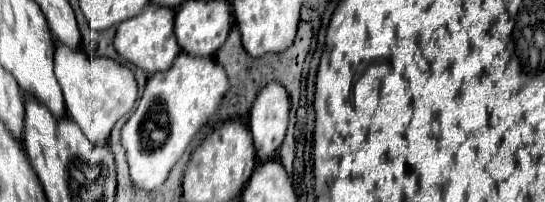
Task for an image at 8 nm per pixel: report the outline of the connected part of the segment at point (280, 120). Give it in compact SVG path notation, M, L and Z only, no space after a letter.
M279 84L263 88L249 114L249 130L255 142L257 158L271 160L283 146L289 122L289 94Z

